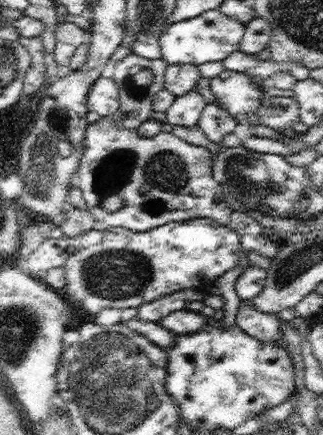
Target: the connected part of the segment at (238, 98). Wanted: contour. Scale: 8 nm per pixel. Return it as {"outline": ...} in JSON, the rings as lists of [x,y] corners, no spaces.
{"outline":[[[223,70],[219,76],[213,76],[209,80],[209,90],[217,100],[217,106],[221,106],[235,120],[253,114],[265,96],[249,74],[233,70]]]}

